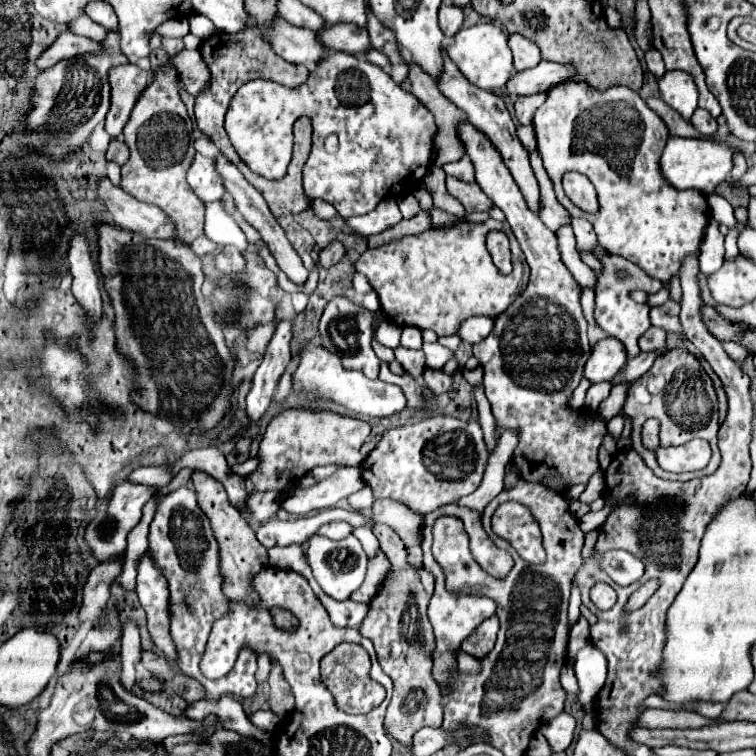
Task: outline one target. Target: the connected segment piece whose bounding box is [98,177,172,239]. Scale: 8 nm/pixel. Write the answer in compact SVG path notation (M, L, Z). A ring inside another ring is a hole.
M108 177L98 183L98 197L112 213L116 225L142 231L146 237L172 239L172 221L156 205L136 201L120 187L114 187Z

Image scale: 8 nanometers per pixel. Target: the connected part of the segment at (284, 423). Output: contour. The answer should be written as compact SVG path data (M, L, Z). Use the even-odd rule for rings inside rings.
M308 407L284 409L274 415L266 427L264 439L260 443L260 467L246 477L248 493L258 493L264 489L288 491L298 485L298 481L316 465L340 463L348 467L358 467L362 461L360 447L370 435L370 425L362 419L340 415L334 411L312 411Z

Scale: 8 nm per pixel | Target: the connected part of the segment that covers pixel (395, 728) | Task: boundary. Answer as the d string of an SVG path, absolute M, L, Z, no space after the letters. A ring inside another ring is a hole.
M378 523L378 525L374 525L372 531L380 541L380 549L388 555L388 559L392 563L392 571L390 571L386 583L380 587L380 593L370 603L370 611L368 611L368 617L360 625L360 633L374 643L378 663L380 663L382 671L394 683L394 695L392 695L392 701L388 705L386 721L384 721L386 733L392 739L408 745L408 741L412 739L412 735L418 729L422 729L422 727L440 727L442 725L442 713L444 713L442 711L442 689L438 687L438 683L432 677L432 651L436 647L436 641L434 641L432 625L430 625L428 615L426 615L428 601L434 593L434 577L428 575L428 571L414 571L406 565L406 547L404 547L402 539L396 535L396 531L392 531L388 525Z

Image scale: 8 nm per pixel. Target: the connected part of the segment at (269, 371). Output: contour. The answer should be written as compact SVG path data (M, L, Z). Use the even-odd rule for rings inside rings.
M292 319L278 321L276 331L268 343L268 349L262 355L262 363L258 365L258 369L254 373L252 389L246 397L248 417L252 421L260 419L266 413L266 409L272 401L272 393L278 385L278 379L292 359L290 341L292 341Z

